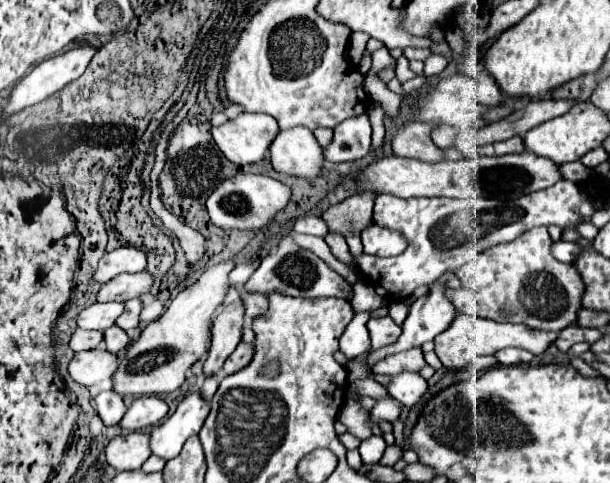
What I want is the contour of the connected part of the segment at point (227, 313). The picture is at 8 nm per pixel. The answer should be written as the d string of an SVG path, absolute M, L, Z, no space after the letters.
M237 298L231 304L223 306L219 316L215 318L215 324L211 328L213 344L209 348L203 376L215 376L221 372L223 360L227 354L231 354L237 344L241 342L241 326L243 326L243 302Z

